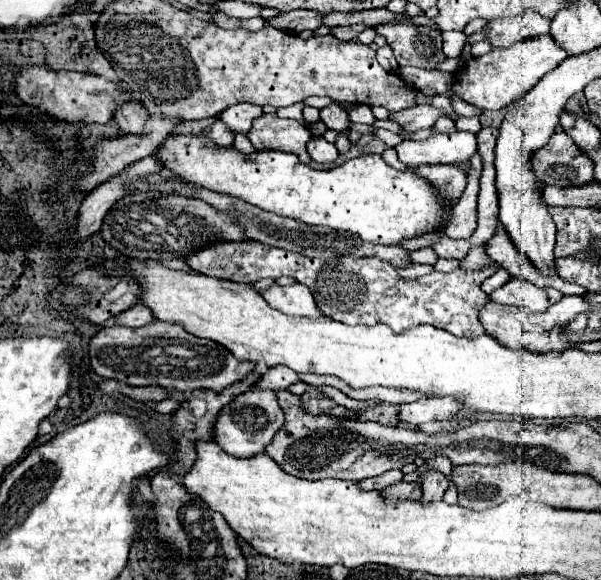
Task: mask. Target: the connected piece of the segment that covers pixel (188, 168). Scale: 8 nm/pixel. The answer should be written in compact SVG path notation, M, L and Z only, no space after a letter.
M196 135L170 137L158 147L158 155L172 173L186 183L210 191L234 195L264 211L322 225L338 231L356 233L362 241L378 245L400 245L404 239L416 239L452 221L450 199L444 197L426 177L412 169L398 171L384 163L380 155L362 155L334 169L314 171L298 163L298 157L282 151L256 151L248 159L234 147L218 149Z

